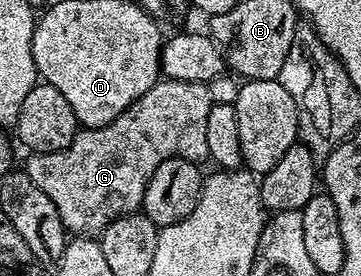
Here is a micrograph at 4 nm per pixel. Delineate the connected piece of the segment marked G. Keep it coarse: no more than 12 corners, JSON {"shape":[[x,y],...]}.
{"shape":[[159,79],[27,155],[67,233],[137,212],[156,166],[208,157],[204,84]]}

